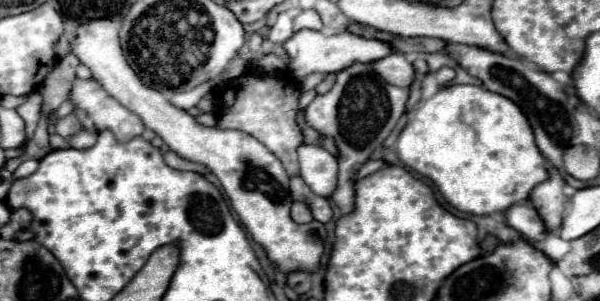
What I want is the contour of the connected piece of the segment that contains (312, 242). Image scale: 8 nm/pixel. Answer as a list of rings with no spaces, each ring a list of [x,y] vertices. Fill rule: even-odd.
[[[112,18],[84,20],[76,28],[72,52],[80,58],[84,66],[92,70],[94,78],[102,84],[102,88],[110,96],[114,96],[122,106],[126,106],[132,114],[136,114],[144,128],[160,136],[174,154],[184,160],[206,166],[218,178],[240,222],[252,234],[254,242],[258,242],[266,250],[268,258],[276,262],[284,274],[298,268],[314,270],[318,266],[326,240],[324,224],[316,220],[312,220],[310,224],[292,222],[292,196],[288,192],[290,178],[284,172],[280,160],[272,152],[268,152],[268,148],[264,148],[256,138],[248,136],[246,132],[204,126],[196,120],[196,116],[174,106],[160,92],[144,88],[144,84],[140,84],[140,78],[132,72],[132,68],[128,68],[128,62],[122,56],[118,24]]]

